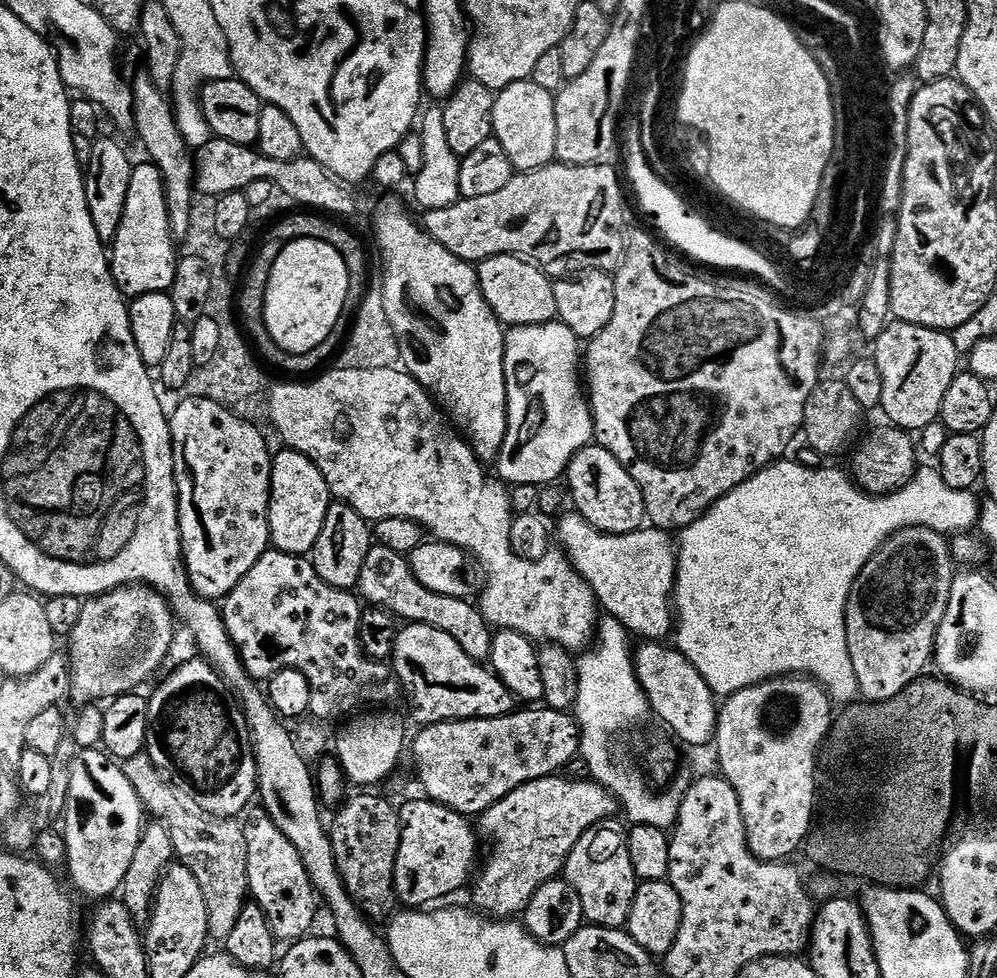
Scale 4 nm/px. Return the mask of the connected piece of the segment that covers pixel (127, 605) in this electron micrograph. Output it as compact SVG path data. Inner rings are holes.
M128 584L125 588L115 588L113 592L85 599L78 624L66 640L66 663L72 680L72 696L77 700L77 705L92 706L97 702L111 702L118 696L127 696L140 690L171 654L176 624L178 628L177 617L168 599L146 584Z

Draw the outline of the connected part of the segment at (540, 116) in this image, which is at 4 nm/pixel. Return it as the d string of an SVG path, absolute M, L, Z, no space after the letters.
M531 78L514 82L496 93L494 102L494 122L492 134L506 150L516 172L529 172L535 168L545 168L556 160L556 97L542 90Z

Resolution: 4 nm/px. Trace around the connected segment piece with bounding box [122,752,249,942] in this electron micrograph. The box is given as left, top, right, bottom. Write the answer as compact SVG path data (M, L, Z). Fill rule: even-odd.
M145 752L123 761L122 767L145 809L170 830L175 857L196 876L206 904L209 937L213 941L226 941L249 895L248 852L243 825L234 818L208 815L188 792L167 779Z

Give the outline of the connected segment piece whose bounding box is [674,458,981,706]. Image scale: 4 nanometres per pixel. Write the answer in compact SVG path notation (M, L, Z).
M781 458L776 461L775 464L769 464L768 467L762 469L760 472L756 472L749 480L743 480L738 487L734 490L730 490L726 495L722 496L719 501L700 516L695 522L689 524L687 528L679 533L678 536L678 555L676 558L676 591L674 593L674 644L675 647L680 649L680 653L683 654L694 666L694 670L698 670L698 674L702 674L702 678L706 678L706 686L710 686L710 690L718 698L727 698L734 695L738 690L746 690L750 686L755 684L761 684L767 680L773 680L776 676L795 676L797 674L801 676L811 676L824 688L827 688L829 696L837 705L847 706L860 696L860 687L858 686L858 674L854 674L854 662L850 662L850 650L848 649L848 643L846 642L846 606L848 605L848 599L850 598L850 590L856 585L856 579L861 570L866 566L866 562L874 555L874 553L880 550L880 547L890 539L896 532L900 532L903 528L932 528L936 532L942 532L945 534L968 534L977 527L979 522L979 512L981 501L976 498L976 492L972 490L954 490L954 486L946 486L946 482L942 478L939 467L932 466L932 468L921 467L917 471L915 478L911 482L900 489L898 492L889 492L886 496L874 496L870 492L864 491L859 487L851 475L847 471L839 472L836 468L807 468L804 464L799 464L796 460L788 460L789 458Z

